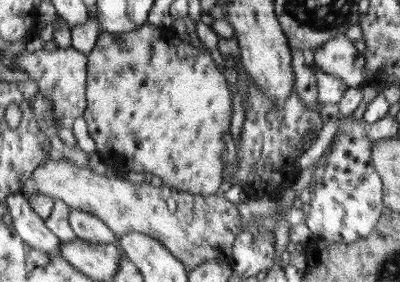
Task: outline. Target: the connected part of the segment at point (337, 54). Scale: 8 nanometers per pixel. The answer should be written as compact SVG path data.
M346 36L333 38L319 46L314 56L317 69L341 78L346 86L360 87L366 80L365 58Z

